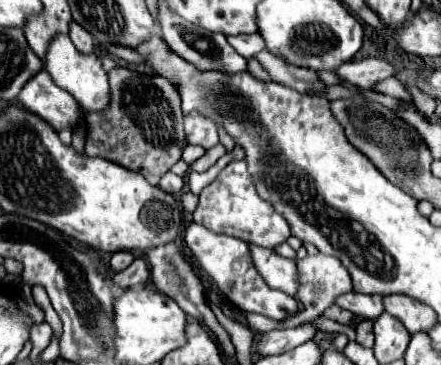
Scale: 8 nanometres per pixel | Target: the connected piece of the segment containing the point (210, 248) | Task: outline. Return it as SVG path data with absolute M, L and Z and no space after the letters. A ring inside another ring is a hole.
M192 223L186 229L184 241L186 241L188 249L192 251L194 259L198 261L200 269L218 285L220 291L224 291L224 295L240 311L260 313L260 315L266 315L266 317L276 319L276 321L288 319L288 317L298 313L298 305L296 305L294 297L290 297L278 289L268 287L266 281L258 275L258 271L256 271L256 267L248 255L248 245L242 239L230 237L230 235L220 235L220 233L214 233L210 229L198 225L198 223Z

